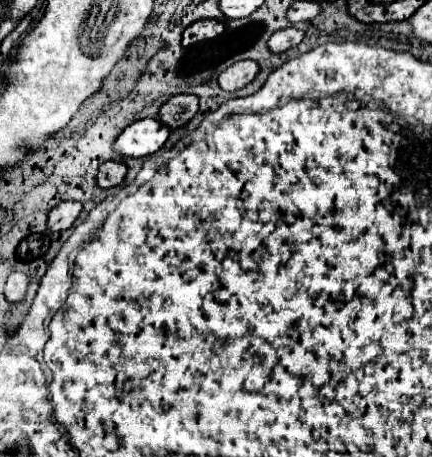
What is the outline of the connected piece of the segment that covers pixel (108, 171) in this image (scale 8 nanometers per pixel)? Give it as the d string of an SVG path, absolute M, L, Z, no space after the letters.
M107 161L99 167L99 173L97 173L97 187L115 187L119 185L123 179L125 179L125 173L127 173L127 167L125 163L121 161Z

